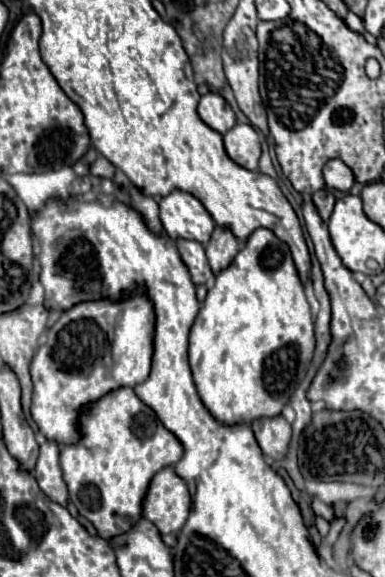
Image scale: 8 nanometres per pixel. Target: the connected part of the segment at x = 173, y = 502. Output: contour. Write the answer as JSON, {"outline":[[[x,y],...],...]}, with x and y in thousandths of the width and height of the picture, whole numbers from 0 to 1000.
{"outline":[[[447,808],[421,811],[390,835],[374,867],[374,898],[400,905],[416,925],[468,922],[494,887],[494,853],[483,832],[473,832]]]}

